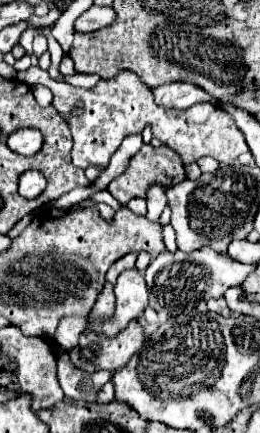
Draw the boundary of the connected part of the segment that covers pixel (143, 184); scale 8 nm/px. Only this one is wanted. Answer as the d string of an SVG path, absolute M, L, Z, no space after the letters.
M144 145L132 159L130 159L130 165L126 169L124 175L120 175L118 179L114 179L110 185L108 185L108 191L122 203L126 205L130 199L134 197L140 197L140 199L146 199L146 191L152 187L152 185L160 185L164 189L170 189L178 183L182 183L186 179L186 171L184 171L184 165L182 161L178 159L178 153L170 151L170 147L162 145L162 147L152 147L152 145Z

